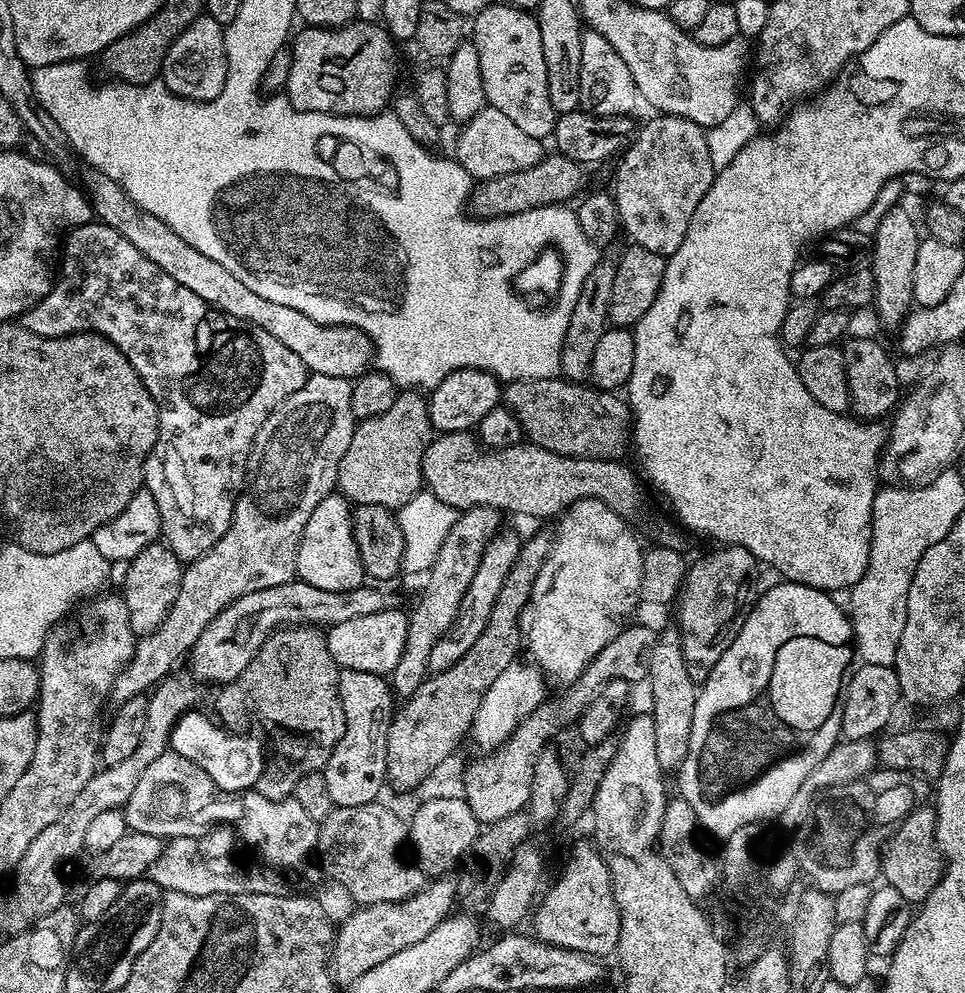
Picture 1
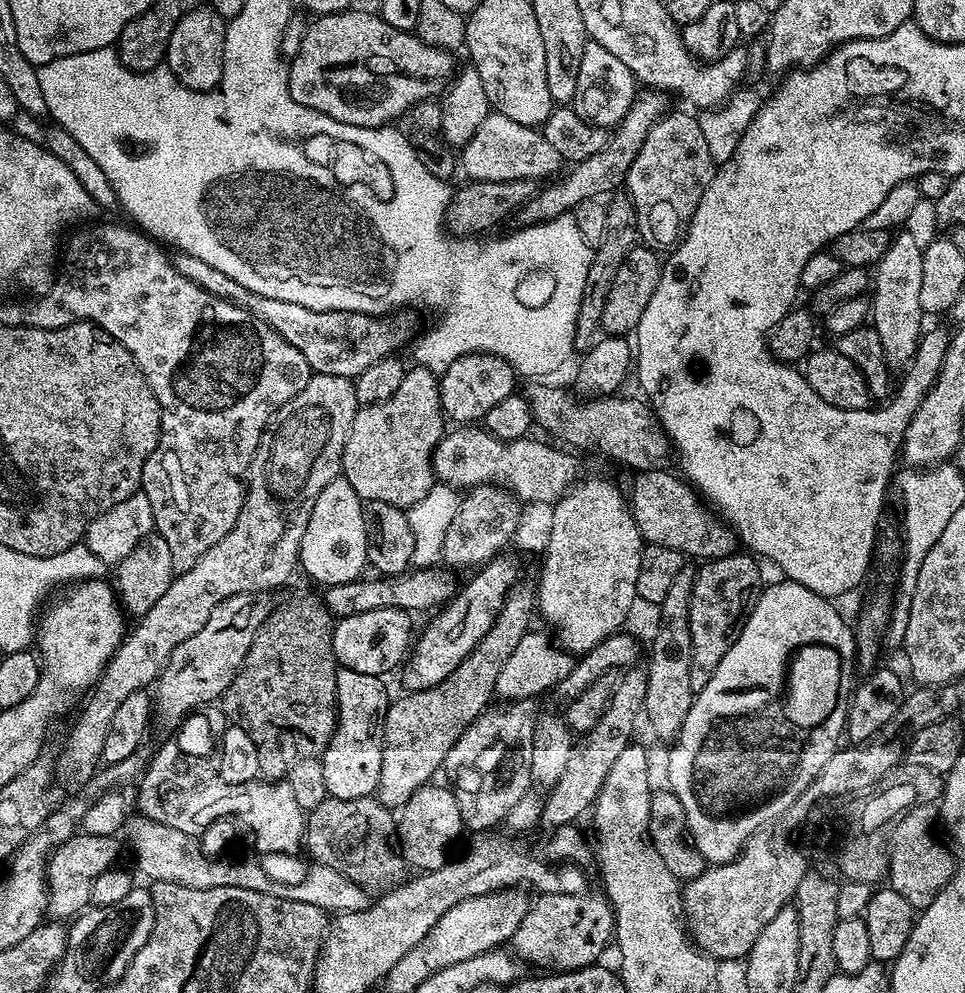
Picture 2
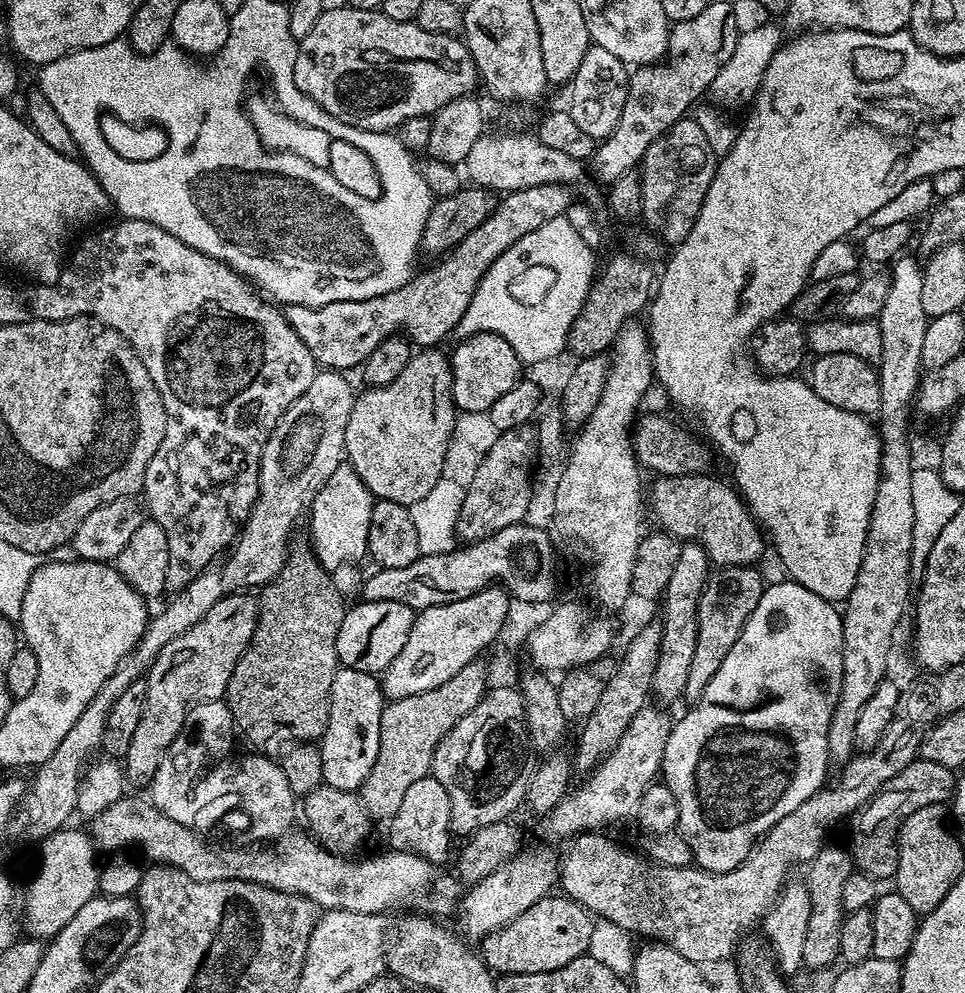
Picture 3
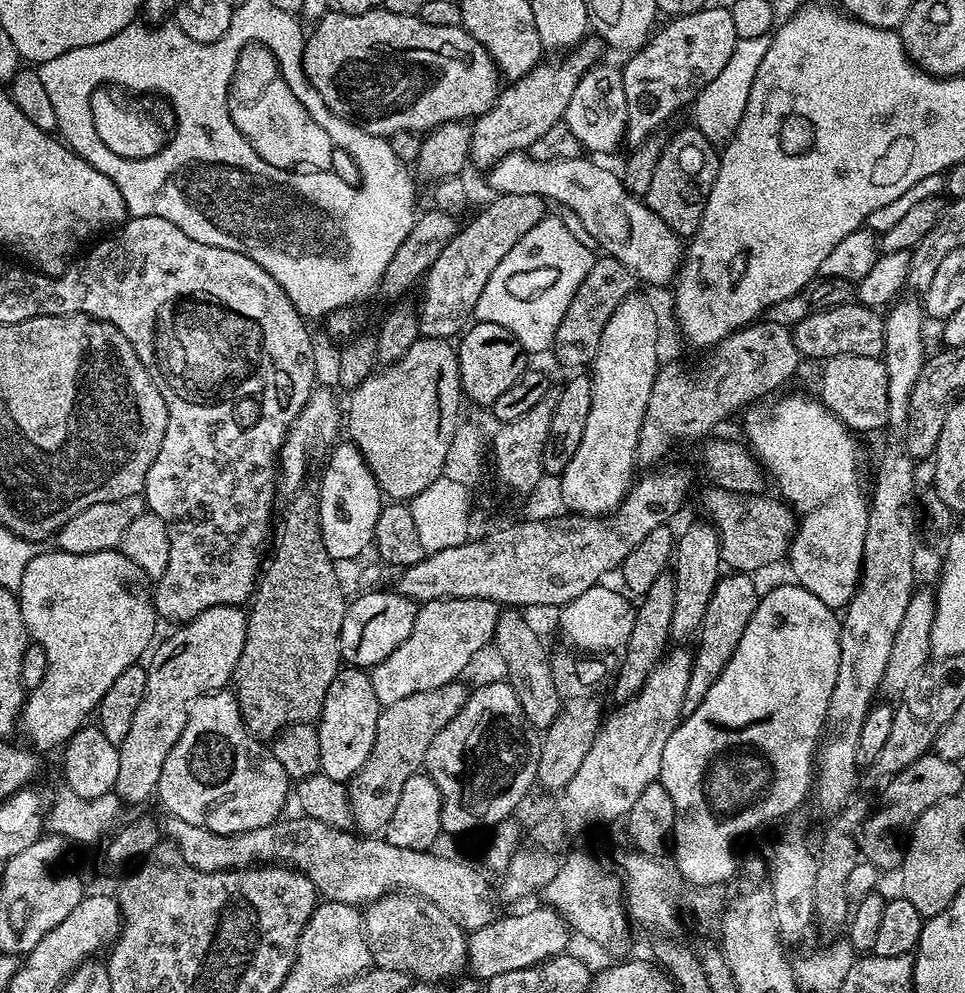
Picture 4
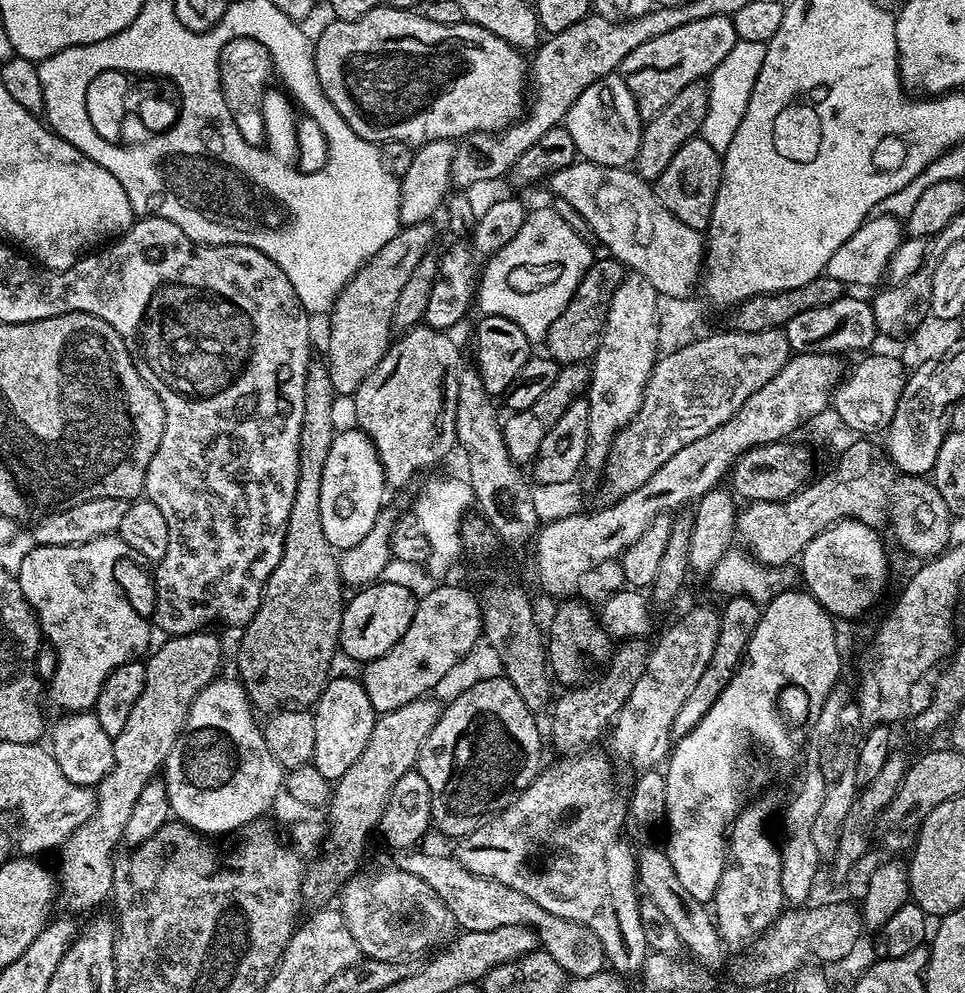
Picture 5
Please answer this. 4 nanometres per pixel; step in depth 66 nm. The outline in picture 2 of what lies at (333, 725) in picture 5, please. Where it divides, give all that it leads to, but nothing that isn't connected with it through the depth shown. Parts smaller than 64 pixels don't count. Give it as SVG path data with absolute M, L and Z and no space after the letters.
M340 668L336 673L336 729L330 738L330 742L326 746L324 755L319 757L320 765L322 766L322 774L326 778L326 790L329 796L334 798L342 798L349 800L350 798L362 798L363 796L372 796L376 791L378 784L378 774L382 772L382 742L384 741L384 719L388 713L388 705L390 703L390 695L384 689L385 681L374 674L362 674L358 670L350 670L349 668Z

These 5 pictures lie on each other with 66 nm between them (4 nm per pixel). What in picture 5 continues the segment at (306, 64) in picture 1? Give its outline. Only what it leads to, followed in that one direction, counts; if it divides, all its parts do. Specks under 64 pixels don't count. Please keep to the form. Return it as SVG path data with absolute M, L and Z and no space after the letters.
M381 6L362 14L360 20L333 19L333 24L328 24L320 32L320 37L315 37L312 57L316 67L316 76L321 82L322 90L325 91L326 98L333 103L334 109L349 124L363 140L373 142L383 142L393 140L419 146L429 144L435 140L459 141L475 132L499 132L501 128L507 128L509 124L520 119L526 108L526 85L530 80L530 68L523 60L521 49L510 46L502 42L496 34L490 34L490 30L482 30L482 26L477 24L455 24L454 26L442 26L442 22L430 22L419 11L398 10Z

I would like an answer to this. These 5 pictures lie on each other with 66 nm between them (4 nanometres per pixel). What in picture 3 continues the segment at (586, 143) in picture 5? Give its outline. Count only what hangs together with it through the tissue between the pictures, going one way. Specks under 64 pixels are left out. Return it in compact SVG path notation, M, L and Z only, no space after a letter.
M589 47L586 58L582 58L582 66L574 74L570 82L572 88L572 105L570 111L574 122L578 122L578 130L592 136L599 142L612 135L614 126L618 126L618 118L622 115L622 106L628 97L629 69L610 50Z

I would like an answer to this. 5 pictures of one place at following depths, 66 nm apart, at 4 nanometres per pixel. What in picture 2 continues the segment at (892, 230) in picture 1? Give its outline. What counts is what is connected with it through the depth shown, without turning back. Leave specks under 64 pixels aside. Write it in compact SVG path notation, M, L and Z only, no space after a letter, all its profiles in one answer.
M904 230L897 231L893 235L886 254L882 254L882 258L874 265L874 283L870 288L870 324L876 330L878 338L881 339L885 358L892 366L896 366L896 364L904 366L911 361L917 346L920 345L922 335L920 323L926 320L926 313L922 310L922 302L920 302L924 249L921 241L916 241L914 233L902 231Z

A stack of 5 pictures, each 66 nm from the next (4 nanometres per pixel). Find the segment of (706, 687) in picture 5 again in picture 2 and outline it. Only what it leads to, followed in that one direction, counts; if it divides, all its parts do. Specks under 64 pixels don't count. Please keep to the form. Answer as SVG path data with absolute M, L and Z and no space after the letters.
M740 555L710 560L695 569L689 604L690 686L693 693L700 692L702 686L710 682L714 670L718 670L718 662L726 658L726 650L730 650L738 634L742 634L742 626L760 597L762 583L757 561L751 555Z

